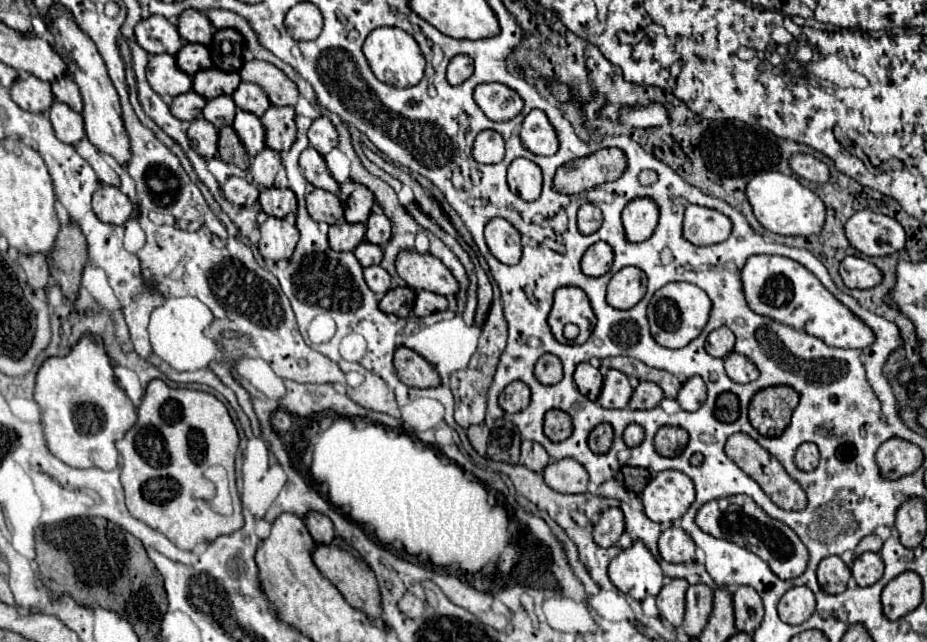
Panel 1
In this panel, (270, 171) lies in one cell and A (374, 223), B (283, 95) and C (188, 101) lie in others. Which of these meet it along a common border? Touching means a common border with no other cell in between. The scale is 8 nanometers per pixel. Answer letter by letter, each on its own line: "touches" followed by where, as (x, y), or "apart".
A: apart
B: apart
C: apart

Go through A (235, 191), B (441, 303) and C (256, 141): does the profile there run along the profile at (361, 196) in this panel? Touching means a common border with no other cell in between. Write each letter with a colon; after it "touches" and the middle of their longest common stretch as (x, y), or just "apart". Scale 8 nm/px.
A: apart
B: apart
C: apart

